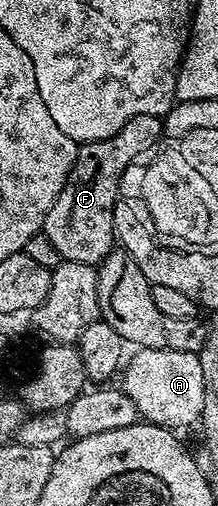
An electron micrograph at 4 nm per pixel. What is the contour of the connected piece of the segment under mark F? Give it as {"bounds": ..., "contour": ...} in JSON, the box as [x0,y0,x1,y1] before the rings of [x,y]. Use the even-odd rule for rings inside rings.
{"bounds":[43,114,163,267],"contour":[[[140,114],[123,124],[115,136],[78,145],[75,164],[55,204],[51,204],[43,227],[47,240],[51,240],[61,259],[96,267],[114,249],[113,205],[119,200],[117,189],[121,186],[121,177],[125,169],[144,150],[151,149],[153,141],[162,134],[163,122],[158,115]]]}

